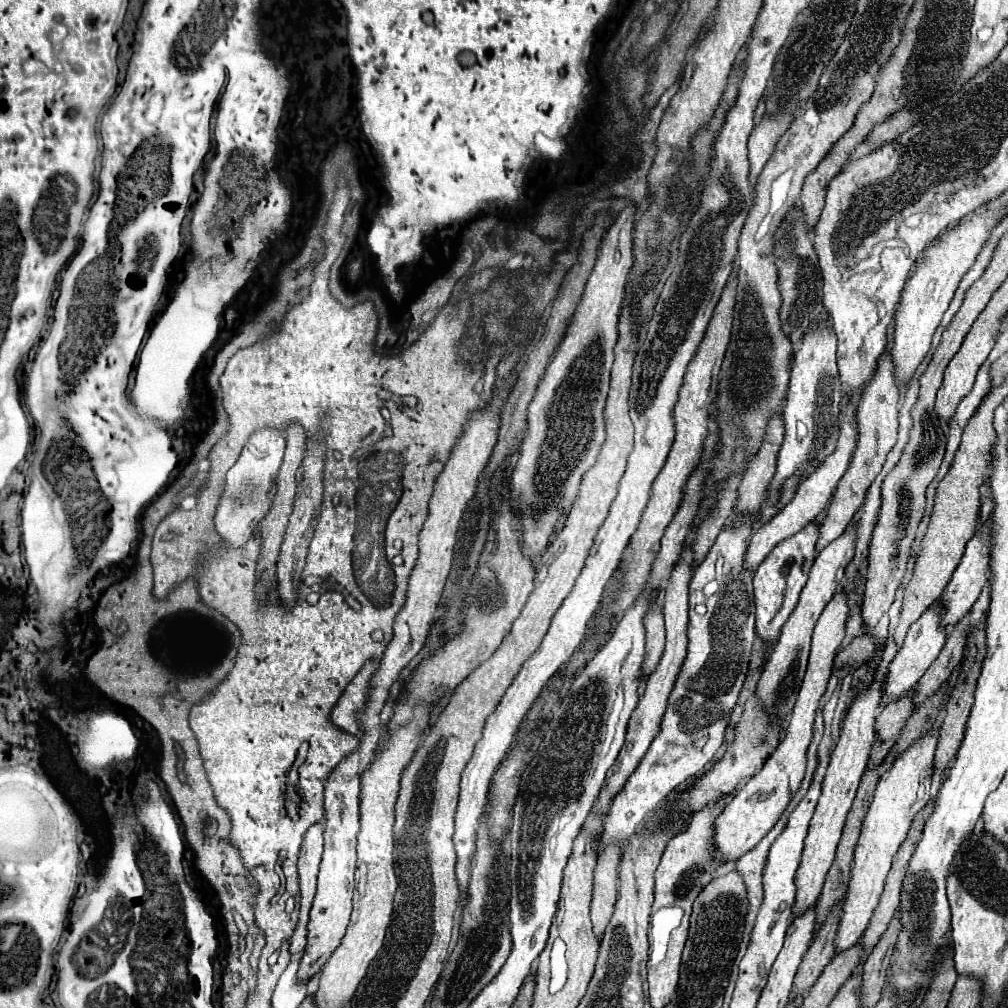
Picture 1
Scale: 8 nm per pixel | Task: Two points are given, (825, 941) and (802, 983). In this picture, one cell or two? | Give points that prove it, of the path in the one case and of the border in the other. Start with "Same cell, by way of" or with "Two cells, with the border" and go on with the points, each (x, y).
Same cell, by way of (815, 950)

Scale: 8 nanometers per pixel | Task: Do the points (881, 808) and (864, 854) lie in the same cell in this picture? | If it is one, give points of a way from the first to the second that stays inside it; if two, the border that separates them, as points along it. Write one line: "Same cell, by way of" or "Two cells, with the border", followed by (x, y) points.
Same cell, by way of (876, 835)

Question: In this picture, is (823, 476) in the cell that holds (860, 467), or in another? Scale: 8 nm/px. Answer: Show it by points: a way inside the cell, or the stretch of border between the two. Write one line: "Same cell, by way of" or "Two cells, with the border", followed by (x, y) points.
Two cells, with the border (822, 516), (825, 510), (827, 510), (828, 505), (832, 502), (832, 497), (840, 479), (846, 474), (850, 466), (857, 447), (858, 428)

